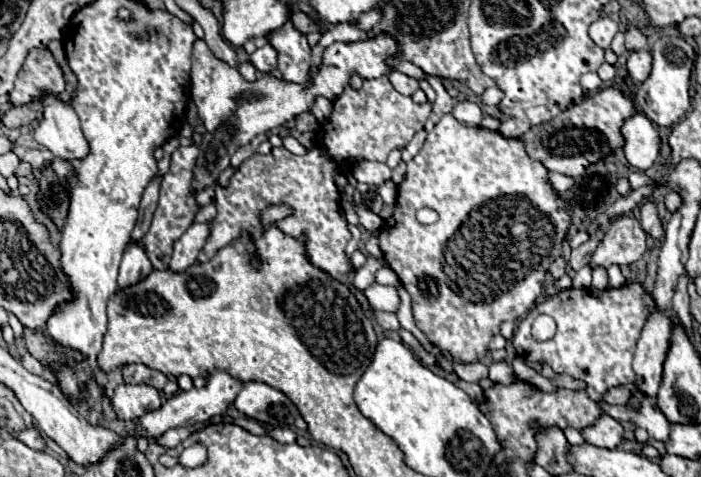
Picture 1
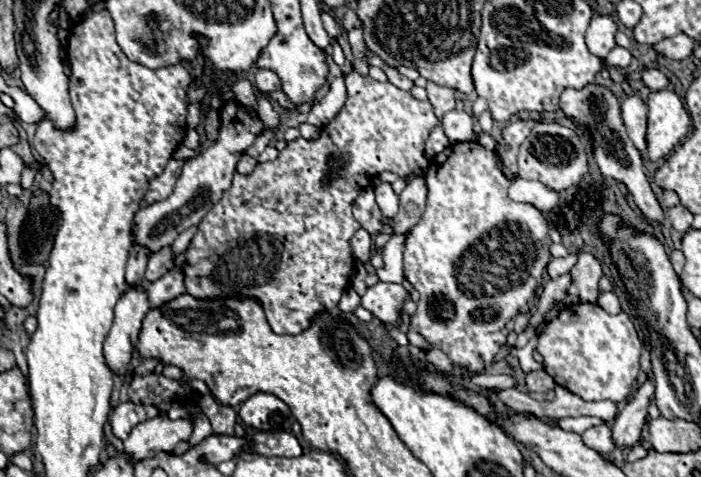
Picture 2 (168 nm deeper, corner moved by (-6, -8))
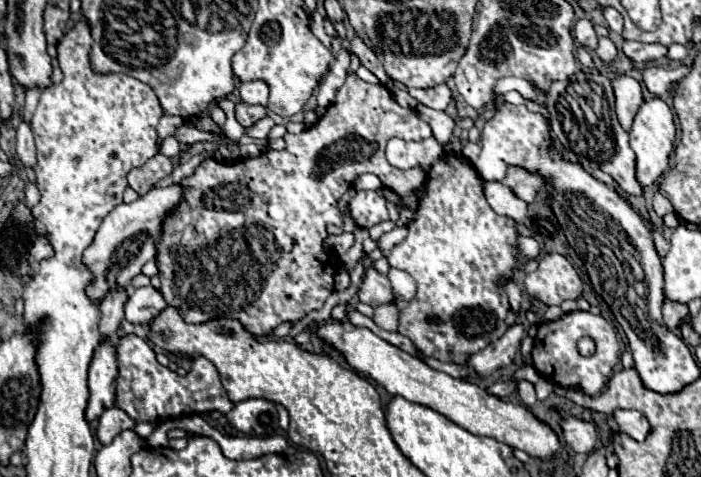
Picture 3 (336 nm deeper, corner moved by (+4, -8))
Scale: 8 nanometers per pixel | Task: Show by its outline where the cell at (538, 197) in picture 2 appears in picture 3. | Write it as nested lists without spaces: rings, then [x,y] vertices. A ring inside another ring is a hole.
[[[488,181],[488,183],[484,183],[484,193],[486,193],[486,199],[488,199],[490,207],[498,215],[512,217],[518,223],[522,223],[526,219],[528,203],[522,201],[510,187],[506,187],[498,181]]]

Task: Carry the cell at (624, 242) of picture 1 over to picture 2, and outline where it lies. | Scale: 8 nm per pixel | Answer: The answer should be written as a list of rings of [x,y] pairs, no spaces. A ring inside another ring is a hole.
[[[578,253],[578,261],[570,269],[572,283],[568,287],[568,295],[580,297],[580,301],[596,303],[598,297],[598,281],[602,277],[600,261],[590,253]]]

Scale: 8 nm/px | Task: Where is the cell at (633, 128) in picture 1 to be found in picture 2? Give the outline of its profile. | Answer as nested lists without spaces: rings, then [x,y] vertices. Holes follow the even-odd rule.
[[[638,93],[628,95],[622,101],[622,117],[628,129],[628,137],[634,141],[638,151],[646,149],[646,113],[648,113],[648,107]]]

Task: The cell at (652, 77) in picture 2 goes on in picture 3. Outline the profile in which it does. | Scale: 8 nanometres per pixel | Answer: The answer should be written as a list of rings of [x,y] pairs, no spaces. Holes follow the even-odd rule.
[[[650,65],[642,71],[642,81],[646,85],[646,89],[656,95],[656,97],[662,97],[664,93],[668,93],[670,85],[674,81],[682,79],[682,69],[680,67],[674,67],[674,69],[664,69],[664,67],[656,67],[656,65]]]

